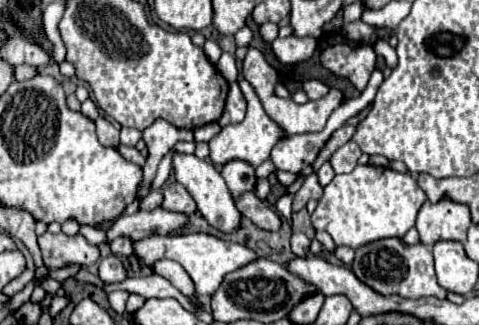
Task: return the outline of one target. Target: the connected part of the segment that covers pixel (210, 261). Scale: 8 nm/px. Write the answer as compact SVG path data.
M204 232L168 234L168 236L154 234L154 236L148 236L148 238L142 238L142 240L134 242L134 252L146 266L150 266L152 262L156 262L160 258L176 260L188 272L188 276L192 278L196 294L208 294L208 296L216 292L218 284L222 282L222 276L226 276L228 272L232 272L236 268L242 268L244 264L256 260L256 254L250 248L234 244L234 242L218 240L218 238L214 238L210 234L204 234Z

